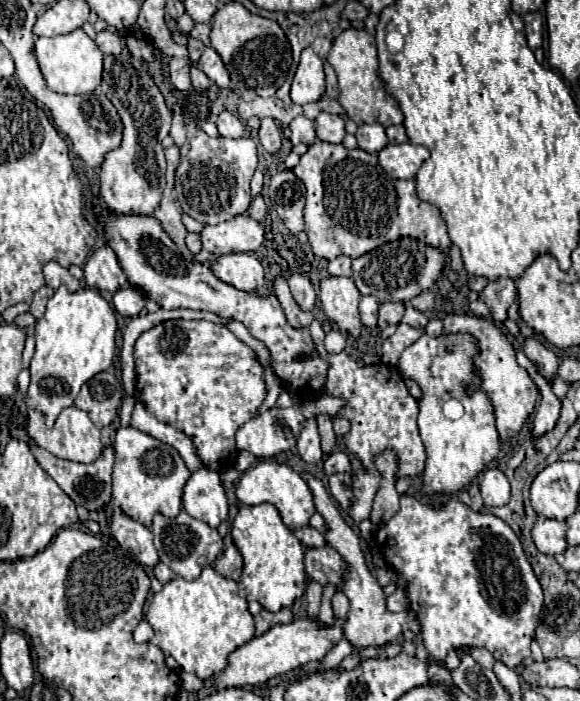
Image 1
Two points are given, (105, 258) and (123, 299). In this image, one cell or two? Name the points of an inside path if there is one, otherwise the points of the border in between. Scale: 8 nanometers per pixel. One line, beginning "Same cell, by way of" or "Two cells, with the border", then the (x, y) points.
Two cells, with the border (111, 296), (118, 292), (118, 290), (131, 287)

